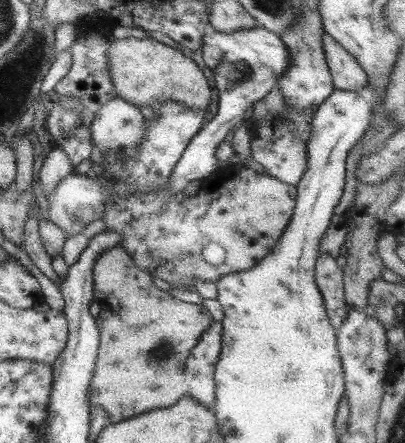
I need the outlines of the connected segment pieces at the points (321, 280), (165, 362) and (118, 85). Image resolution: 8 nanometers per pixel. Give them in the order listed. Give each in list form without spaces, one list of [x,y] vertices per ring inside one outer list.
[[[319,254],[314,264],[314,281],[323,297],[325,316],[334,329],[343,324],[347,317],[342,287],[342,268],[333,258]]]
[[[120,245],[113,246],[113,248],[109,248],[109,250],[101,252],[92,268],[93,300],[100,304],[100,312],[95,321],[95,324],[99,329],[99,344],[94,364],[93,376],[91,377],[86,395],[89,406],[98,406],[107,413],[109,423],[116,423],[128,419],[129,417],[144,413],[145,411],[153,410],[153,408],[165,408],[165,406],[171,406],[171,404],[175,404],[175,401],[177,401],[180,397],[183,397],[187,392],[187,387],[185,386],[183,380],[184,360],[189,354],[191,348],[195,346],[199,335],[213,322],[209,312],[207,312],[203,305],[191,304],[175,299],[174,297],[171,297],[167,291],[162,291],[161,289],[155,287],[151,279],[152,276],[147,271],[136,267],[136,264],[130,257],[130,254],[125,252],[125,249]]]
[[[127,37],[122,40],[110,40],[107,44],[107,70],[111,76],[117,98],[135,107],[157,109],[159,103],[173,101],[191,111],[206,111],[210,103],[210,91],[201,70],[191,58],[186,58],[178,49],[170,48],[152,39],[137,40]]]

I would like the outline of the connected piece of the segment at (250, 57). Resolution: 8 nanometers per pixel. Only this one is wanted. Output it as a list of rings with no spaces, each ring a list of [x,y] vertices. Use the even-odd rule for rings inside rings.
[[[255,25],[249,30],[237,32],[208,32],[202,38],[199,54],[205,66],[213,73],[219,103],[216,115],[206,122],[187,143],[171,172],[167,189],[170,194],[181,192],[191,180],[202,182],[217,172],[215,148],[230,137],[235,126],[243,122],[243,112],[266,96],[276,86],[276,80],[285,72],[289,55],[279,37],[263,27]]]

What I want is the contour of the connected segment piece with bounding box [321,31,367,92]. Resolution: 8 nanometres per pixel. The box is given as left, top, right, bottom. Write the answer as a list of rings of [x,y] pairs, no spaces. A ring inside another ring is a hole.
[[[329,34],[321,36],[321,49],[323,57],[332,78],[334,89],[359,92],[367,83],[365,72],[351,54],[347,54]]]

